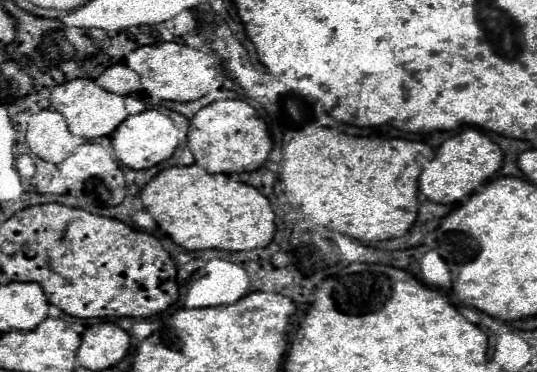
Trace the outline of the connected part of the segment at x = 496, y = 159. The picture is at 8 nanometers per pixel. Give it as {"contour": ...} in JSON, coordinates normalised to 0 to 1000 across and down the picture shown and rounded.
{"contour":[[[868,344],[857,360],[823,382],[808,430],[797,430],[782,468],[782,516],[816,548],[849,548],[898,500],[935,441],[935,409],[890,344]]]}

